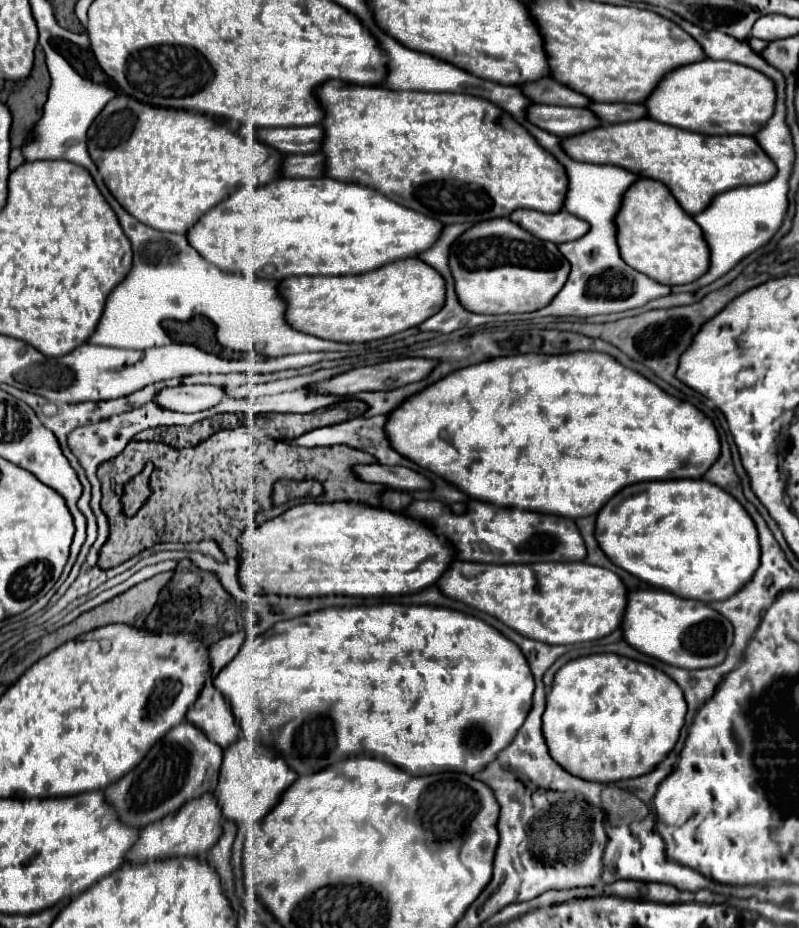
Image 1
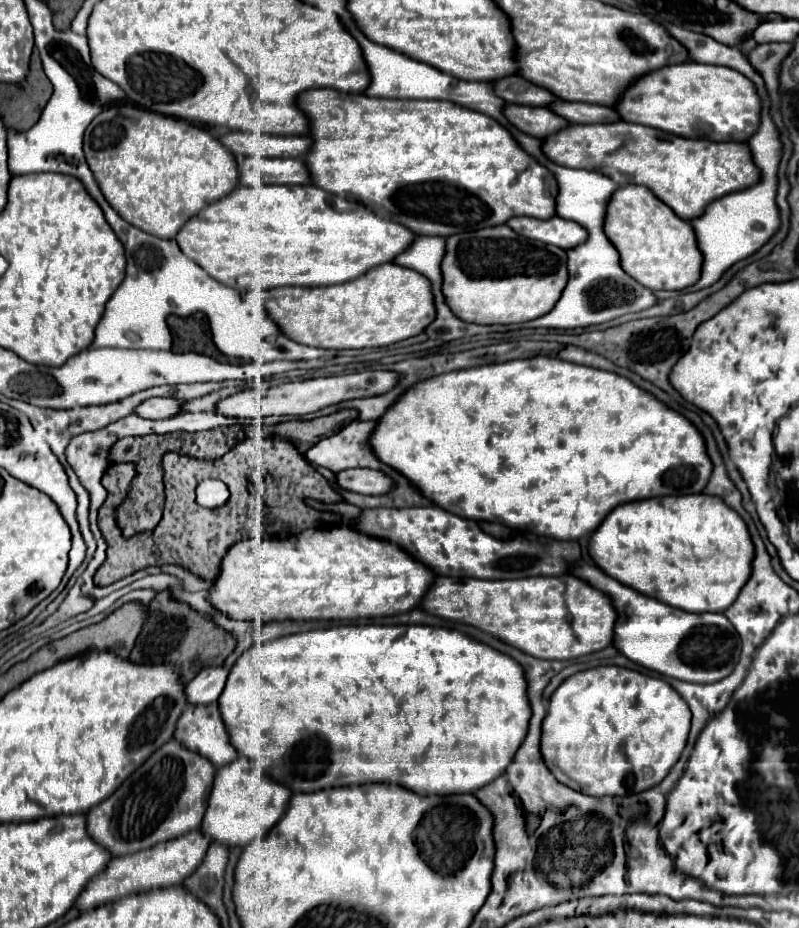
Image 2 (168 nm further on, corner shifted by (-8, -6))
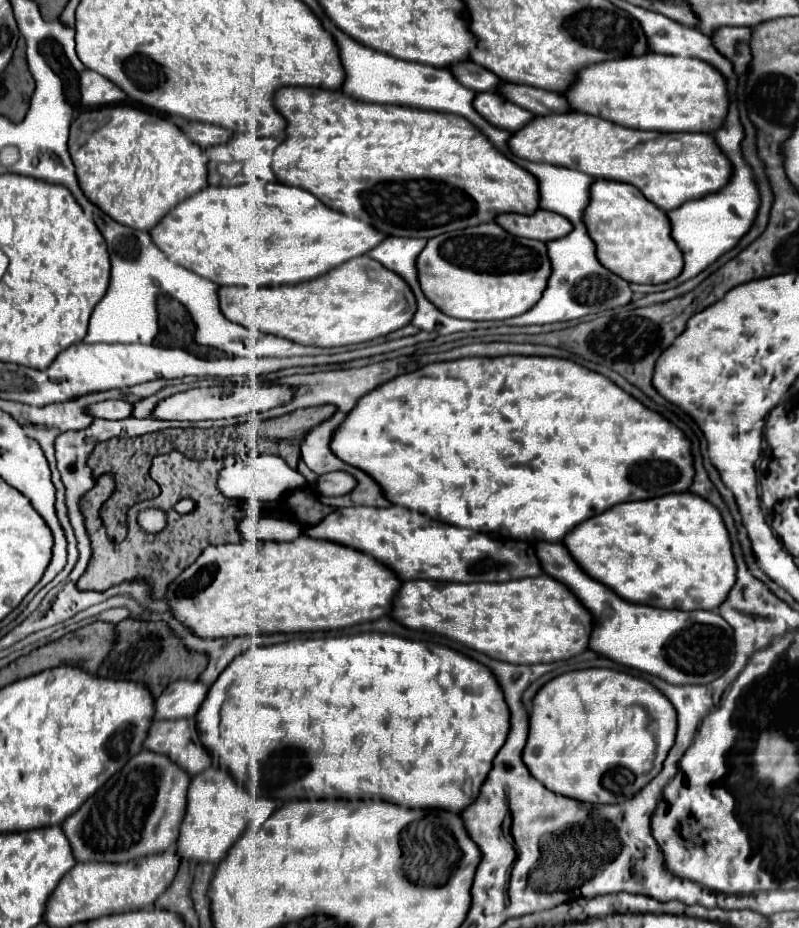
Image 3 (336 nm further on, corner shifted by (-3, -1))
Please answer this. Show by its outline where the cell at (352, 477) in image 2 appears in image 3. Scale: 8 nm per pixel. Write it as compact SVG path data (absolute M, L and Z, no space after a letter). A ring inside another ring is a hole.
M329 472L317 480L317 492L325 496L341 496L351 492L355 486L357 480L349 472Z

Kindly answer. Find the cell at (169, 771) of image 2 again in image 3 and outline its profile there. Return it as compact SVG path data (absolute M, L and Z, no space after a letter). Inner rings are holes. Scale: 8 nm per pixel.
M141 750L63 822L75 858L79 862L129 862L173 848L187 808L189 784L191 776L181 766L171 764L167 756Z

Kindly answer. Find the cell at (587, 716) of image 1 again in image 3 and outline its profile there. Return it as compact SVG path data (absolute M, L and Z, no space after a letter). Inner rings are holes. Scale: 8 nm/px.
M585 668L549 680L533 698L529 738L523 762L551 792L593 804L615 804L647 786L663 768L663 760L677 736L675 706L651 682L611 668Z

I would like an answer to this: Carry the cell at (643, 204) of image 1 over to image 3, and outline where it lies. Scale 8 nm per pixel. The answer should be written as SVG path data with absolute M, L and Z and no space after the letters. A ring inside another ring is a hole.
M595 180L591 202L585 210L585 224L597 246L599 262L627 282L663 284L683 272L683 252L671 236L667 214L631 184Z

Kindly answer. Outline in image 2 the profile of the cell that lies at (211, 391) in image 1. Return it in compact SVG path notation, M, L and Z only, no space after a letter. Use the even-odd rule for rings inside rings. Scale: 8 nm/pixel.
M154 397L154 399L146 399L144 403L140 403L134 413L142 419L164 419L164 417L172 417L180 411L180 405L184 401L172 399L172 397Z

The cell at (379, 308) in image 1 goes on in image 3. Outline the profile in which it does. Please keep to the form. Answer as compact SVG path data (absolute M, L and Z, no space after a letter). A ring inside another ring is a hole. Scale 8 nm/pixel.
M369 256L353 258L325 276L293 286L219 288L221 312L249 330L281 336L305 346L349 346L369 342L411 324L415 296L407 282Z

